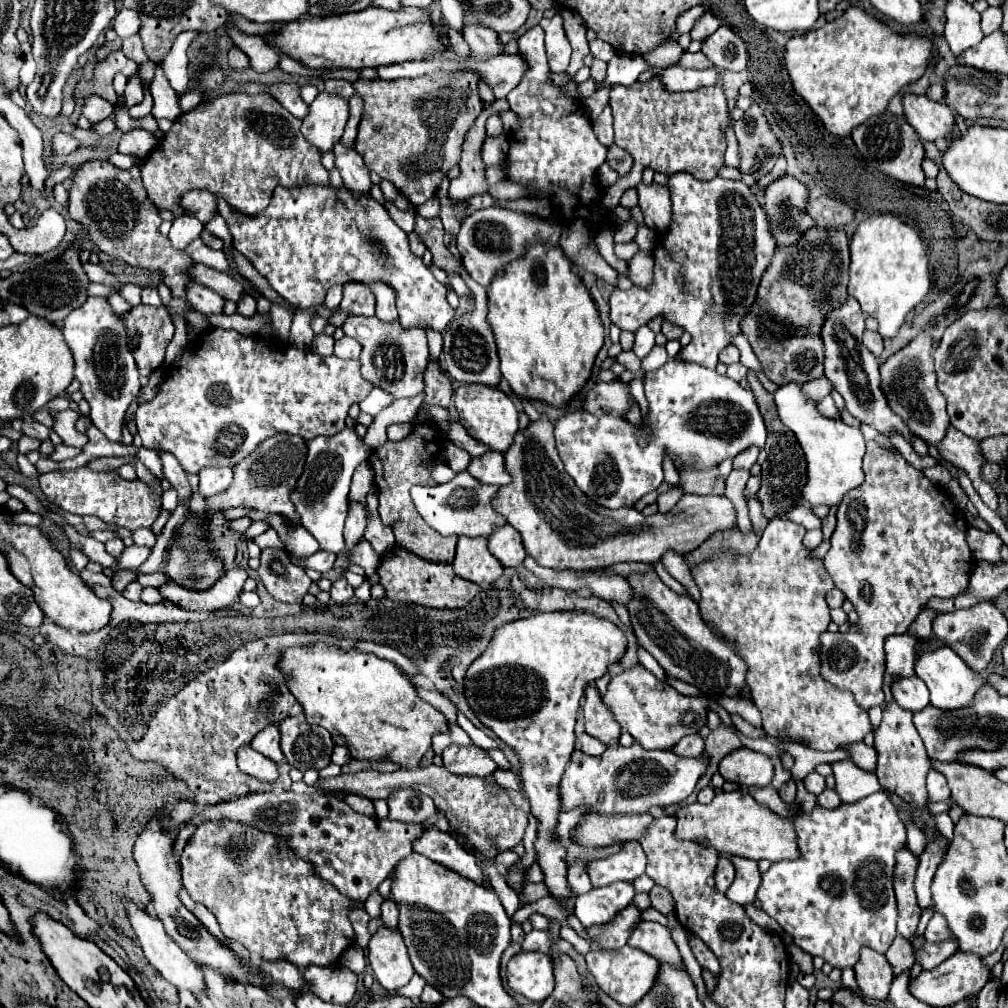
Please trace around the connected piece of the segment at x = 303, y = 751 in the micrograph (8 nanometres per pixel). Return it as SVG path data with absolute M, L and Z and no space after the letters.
M303 713L283 719L279 733L281 751L291 767L299 771L319 771L331 763L331 751L335 747L331 735L319 725L309 725Z

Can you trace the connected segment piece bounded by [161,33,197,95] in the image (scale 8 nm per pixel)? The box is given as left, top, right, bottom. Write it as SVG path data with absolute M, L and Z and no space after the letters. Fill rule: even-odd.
M181 33L175 41L175 45L171 47L169 55L161 61L161 69L165 73L165 77L169 79L171 87L181 95L187 91L187 83L189 83L189 77L187 77L187 47L189 43L193 41L197 33Z

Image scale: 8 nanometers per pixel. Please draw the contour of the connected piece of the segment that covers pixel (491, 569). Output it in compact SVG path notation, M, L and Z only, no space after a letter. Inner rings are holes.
M459 537L453 567L459 577L481 587L489 587L503 575L503 565L487 549L487 537Z

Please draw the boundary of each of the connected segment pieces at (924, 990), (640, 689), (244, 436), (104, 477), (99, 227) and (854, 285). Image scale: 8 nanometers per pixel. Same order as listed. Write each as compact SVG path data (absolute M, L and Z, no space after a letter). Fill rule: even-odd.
M957 951L947 961L943 961L939 967L935 967L931 971L921 971L919 977L911 979L909 993L931 1007L947 1007L947 1005L953 1005L953 1003L965 999L971 993L981 991L981 987L987 983L987 977L989 977L989 969L985 969L985 965L981 963L981 957L977 957L973 953Z
M633 665L631 669L613 675L603 701L611 707L619 725L645 749L671 749L679 739L697 733L707 723L707 699L681 695L643 665Z
M207 329L203 333L197 335L197 339L193 343L189 343L181 355L181 359L177 359L175 363L169 365L167 377L159 387L159 393L145 405L139 405L137 413L135 413L135 423L137 423L137 431L143 439L143 445L155 451L169 451L177 457L177 461L183 465L183 469L187 473L199 473L199 469L203 467L235 467L241 459L245 459L247 455L251 455L255 451L255 447L265 441L267 437L283 431L283 433L291 433L291 435L299 435L305 441L311 441L313 437L319 435L335 435L339 431L345 429L345 419L347 419L347 411L353 403L363 401L369 391L373 389L373 385L369 385L369 381L365 381L361 377L359 371L359 361L345 361L339 359L335 355L329 357L319 357L317 353L313 353L311 349L297 349L289 343L283 343L275 337L261 337L261 335L241 335L233 329Z
M79 467L73 471L51 471L41 475L41 491L47 495L51 503L59 509L75 513L75 515L95 515L105 523L137 529L137 527L151 527L161 511L157 499L151 497L149 487L135 479L125 481L113 473L95 473L89 467Z
M91 159L81 163L71 177L69 217L87 231L89 239L99 251L133 267L163 273L163 283L171 289L171 293L185 299L185 285L191 281L187 269L193 265L193 261L183 251L173 249L169 239L159 233L163 219L153 203L145 197L139 167L119 169L109 159Z
M873 215L859 223L849 245L849 296L855 297L861 309L877 319L879 335L891 339L897 335L905 317L915 309L931 289L929 259L923 241L915 229L893 215Z

